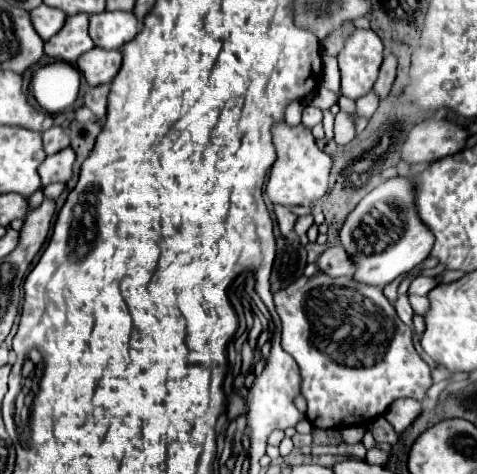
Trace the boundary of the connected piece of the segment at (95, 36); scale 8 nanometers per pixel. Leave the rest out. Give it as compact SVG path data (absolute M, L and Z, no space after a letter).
M100 12L90 16L90 38L98 48L120 50L138 34L138 20L132 12Z

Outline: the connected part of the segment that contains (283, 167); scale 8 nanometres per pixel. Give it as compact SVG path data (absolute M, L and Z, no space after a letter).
M276 122L272 126L272 138L274 138L278 160L274 162L270 176L268 176L268 184L266 184L268 198L274 204L282 204L288 208L296 204L304 204L306 198L310 202L316 202L318 198L322 198L328 190L332 158L316 146L312 132L304 124L288 126L286 122Z

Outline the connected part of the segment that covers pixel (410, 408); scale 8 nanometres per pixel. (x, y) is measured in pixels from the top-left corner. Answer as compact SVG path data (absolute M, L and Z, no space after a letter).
M396 400L384 412L384 418L394 426L394 430L398 434L402 434L414 422L414 418L420 414L420 410L422 410L422 404L416 400Z

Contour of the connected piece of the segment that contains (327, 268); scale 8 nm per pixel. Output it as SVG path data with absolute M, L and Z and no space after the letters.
M342 246L326 248L318 256L316 264L328 276L352 276L354 274L354 264L352 264L352 260L348 258L348 254Z

